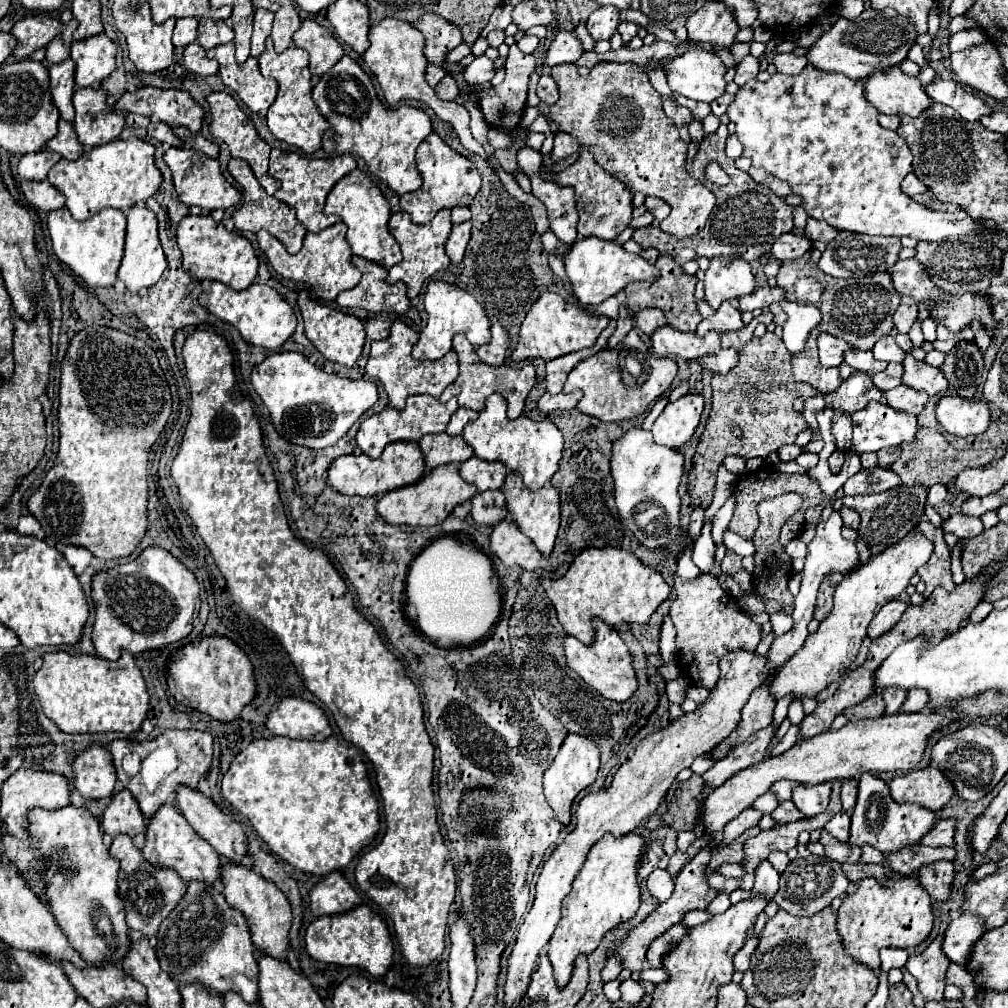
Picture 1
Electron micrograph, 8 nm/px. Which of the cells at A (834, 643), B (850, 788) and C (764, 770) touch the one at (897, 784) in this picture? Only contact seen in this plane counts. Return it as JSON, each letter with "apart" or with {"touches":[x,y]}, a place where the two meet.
{"A":"apart","B":"apart","C":{"touches":[906,772]}}

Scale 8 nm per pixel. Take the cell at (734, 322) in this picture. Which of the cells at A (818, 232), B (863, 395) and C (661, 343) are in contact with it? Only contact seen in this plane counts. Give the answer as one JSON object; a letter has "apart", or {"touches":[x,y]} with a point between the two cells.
{"A":"apart","B":"apart","C":{"touches":[707,331]}}

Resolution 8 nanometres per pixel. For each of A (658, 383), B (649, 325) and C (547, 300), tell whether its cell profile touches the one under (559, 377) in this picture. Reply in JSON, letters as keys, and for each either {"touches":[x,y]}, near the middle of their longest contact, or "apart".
{"A":{"touches":[570,372]},"B":"apart","C":{"touches":[561,355]}}

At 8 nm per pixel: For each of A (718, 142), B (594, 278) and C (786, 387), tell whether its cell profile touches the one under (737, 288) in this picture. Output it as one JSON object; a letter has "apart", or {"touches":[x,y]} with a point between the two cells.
{"A":{"touches":[730,256]},"B":"apart","C":"apart"}

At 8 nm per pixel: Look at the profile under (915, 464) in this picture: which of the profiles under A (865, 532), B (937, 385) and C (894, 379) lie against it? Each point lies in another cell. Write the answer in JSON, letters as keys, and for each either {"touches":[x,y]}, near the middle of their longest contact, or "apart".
{"A":{"touches":[911,485]},"B":"apart","C":"apart"}

